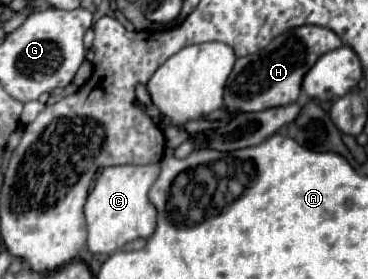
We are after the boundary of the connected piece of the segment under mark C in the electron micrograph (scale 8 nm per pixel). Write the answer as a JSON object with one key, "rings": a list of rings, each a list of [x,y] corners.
{"rings":[[[160,164],[108,166],[98,172],[92,192],[84,204],[88,224],[88,250],[92,254],[112,254],[136,238],[150,238],[156,228],[156,208],[148,202],[148,190],[156,182]]]}

